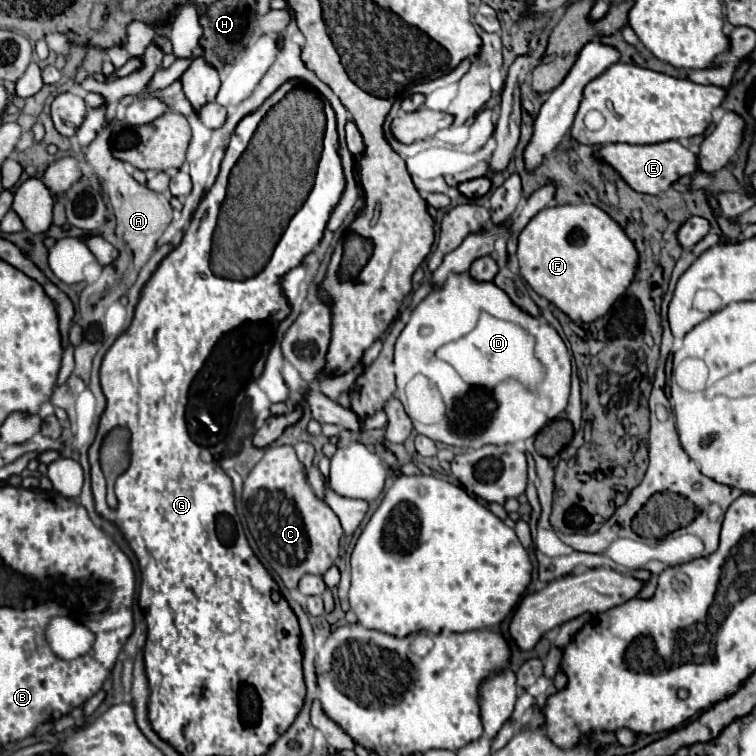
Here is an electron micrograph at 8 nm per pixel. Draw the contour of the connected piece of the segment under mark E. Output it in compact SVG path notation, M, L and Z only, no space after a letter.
M676 140L644 144L644 146L606 144L594 150L594 158L612 166L632 190L642 192L642 194L658 194L662 190L668 190L672 182L676 182L680 176L690 176L696 172L696 154L692 154L688 148L684 148Z

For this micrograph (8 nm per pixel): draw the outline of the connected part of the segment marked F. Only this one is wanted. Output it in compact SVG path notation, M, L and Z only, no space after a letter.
M564 204L540 210L518 238L520 274L530 288L556 304L574 322L604 316L624 294L636 272L636 250L604 210L592 204Z

